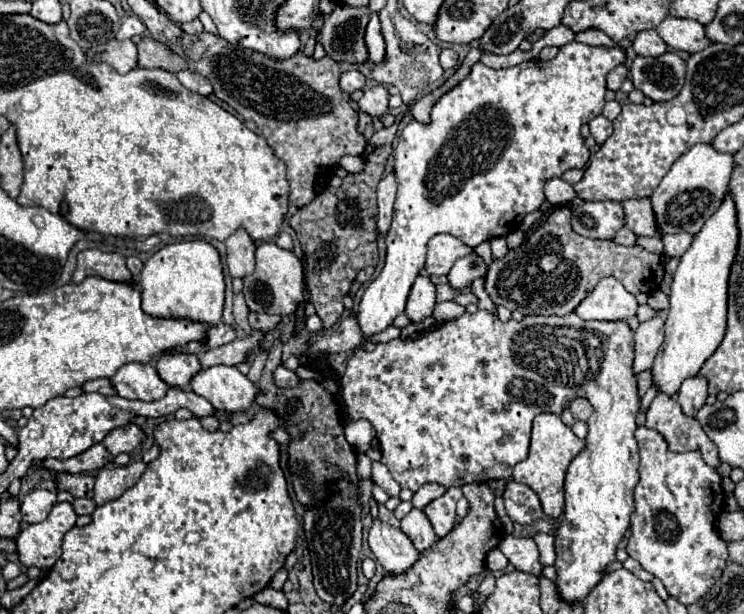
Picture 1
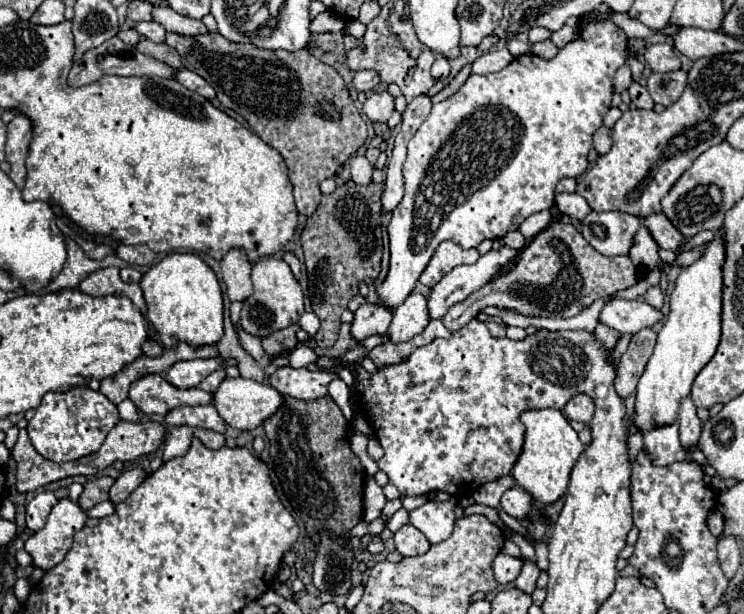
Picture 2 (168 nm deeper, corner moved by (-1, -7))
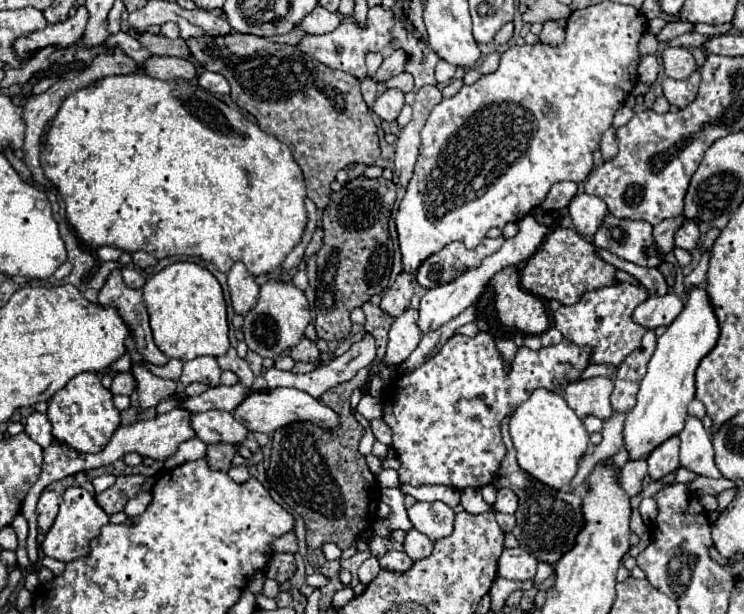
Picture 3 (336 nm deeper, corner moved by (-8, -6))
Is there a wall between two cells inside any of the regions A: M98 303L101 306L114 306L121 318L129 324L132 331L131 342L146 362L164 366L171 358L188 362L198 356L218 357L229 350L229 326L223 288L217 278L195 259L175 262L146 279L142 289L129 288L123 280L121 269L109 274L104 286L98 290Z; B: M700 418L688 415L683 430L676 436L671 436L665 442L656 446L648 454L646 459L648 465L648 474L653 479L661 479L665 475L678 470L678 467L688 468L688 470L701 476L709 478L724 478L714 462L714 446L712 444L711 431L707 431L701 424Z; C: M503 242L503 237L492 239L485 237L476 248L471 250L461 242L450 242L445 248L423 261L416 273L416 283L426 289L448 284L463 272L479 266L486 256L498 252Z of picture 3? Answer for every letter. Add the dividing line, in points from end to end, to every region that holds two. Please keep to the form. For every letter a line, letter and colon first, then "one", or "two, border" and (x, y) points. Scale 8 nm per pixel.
A: two, border (142, 289), (142, 302), (148, 313), (153, 341), (170, 358)
B: two, border (678, 435), (679, 450), (680, 465)
C: one

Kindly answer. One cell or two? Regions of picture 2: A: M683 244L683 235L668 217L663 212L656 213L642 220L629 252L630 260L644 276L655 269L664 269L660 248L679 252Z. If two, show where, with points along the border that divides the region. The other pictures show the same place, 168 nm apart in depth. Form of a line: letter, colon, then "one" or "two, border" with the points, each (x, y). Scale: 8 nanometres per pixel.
A: two, border (642, 222), (655, 242), (661, 247)

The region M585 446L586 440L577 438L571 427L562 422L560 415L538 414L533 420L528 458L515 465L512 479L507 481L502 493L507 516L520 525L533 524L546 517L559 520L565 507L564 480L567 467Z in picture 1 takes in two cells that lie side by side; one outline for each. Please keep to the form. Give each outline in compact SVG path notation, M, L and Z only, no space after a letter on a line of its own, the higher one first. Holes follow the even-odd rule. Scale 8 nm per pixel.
M544 413L538 414L534 418L528 458L515 465L512 479L515 482L529 486L539 496L545 518L549 517L559 520L561 515L563 515L565 507L564 480L567 467L585 446L586 440L577 438L571 431L571 427L562 422L560 415Z
M510 479L502 496L507 516L513 522L526 525L545 518L539 496L529 486Z

